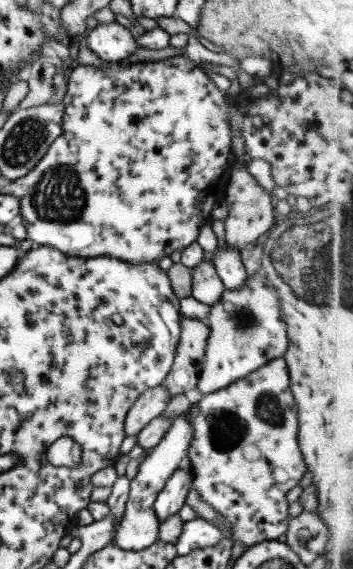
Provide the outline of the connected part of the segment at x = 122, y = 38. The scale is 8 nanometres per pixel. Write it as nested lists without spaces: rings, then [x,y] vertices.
[[[116,21],[98,23],[88,29],[86,46],[98,59],[107,62],[127,58],[137,49],[132,32]]]

